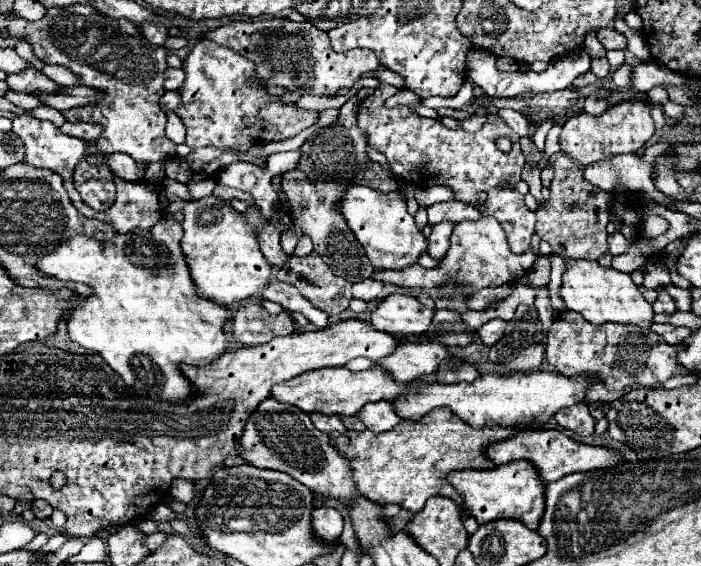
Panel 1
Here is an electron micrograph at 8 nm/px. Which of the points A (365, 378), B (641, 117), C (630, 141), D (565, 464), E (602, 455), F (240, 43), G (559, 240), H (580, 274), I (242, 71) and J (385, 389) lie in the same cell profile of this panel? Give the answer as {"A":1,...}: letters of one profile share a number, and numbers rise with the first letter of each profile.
{"A":1,"B":2,"C":2,"D":3,"E":3,"F":4,"G":5,"H":6,"I":7,"J":1}

